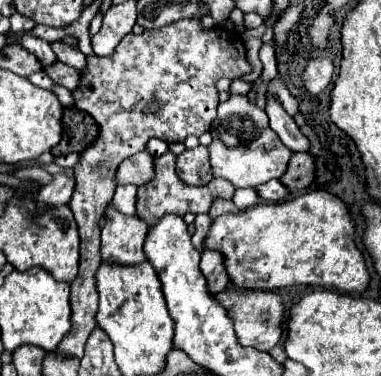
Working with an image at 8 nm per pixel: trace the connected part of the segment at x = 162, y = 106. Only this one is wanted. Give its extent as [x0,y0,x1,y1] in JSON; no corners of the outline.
[55,19,251,359]

